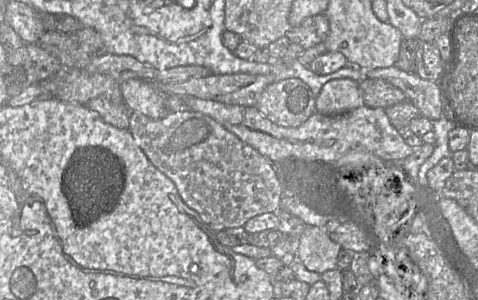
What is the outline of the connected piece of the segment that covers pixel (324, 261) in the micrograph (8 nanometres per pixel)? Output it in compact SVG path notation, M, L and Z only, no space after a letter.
M307 225L299 238L297 259L304 266L319 274L337 268L337 256L342 249L325 231L325 226Z

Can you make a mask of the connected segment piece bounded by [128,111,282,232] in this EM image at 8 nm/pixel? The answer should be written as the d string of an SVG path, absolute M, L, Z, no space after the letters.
M179 111L167 113L160 119L151 119L142 113L131 112L129 118L129 132L134 138L134 142L142 149L149 161L158 168L164 175L170 178L176 186L176 189L183 202L195 210L202 222L204 222L211 230L218 232L227 228L241 227L254 216L268 213L278 212L280 210L280 198L282 193L282 185L278 180L276 167L274 163L267 157L261 155L250 145L240 140L235 134L225 129L221 124L216 122L211 117L194 111Z

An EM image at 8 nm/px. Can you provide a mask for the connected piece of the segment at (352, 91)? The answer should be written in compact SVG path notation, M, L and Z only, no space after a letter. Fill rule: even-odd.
M350 78L328 81L316 97L316 111L327 116L342 115L363 105L359 82Z

